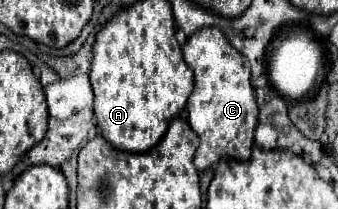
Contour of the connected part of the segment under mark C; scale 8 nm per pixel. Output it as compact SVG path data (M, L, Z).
M218 27L196 31L182 47L184 61L194 71L194 91L188 97L188 123L200 137L200 147L194 157L198 171L204 171L224 157L248 161L258 125L258 105L250 85L250 65L246 57L230 47Z

